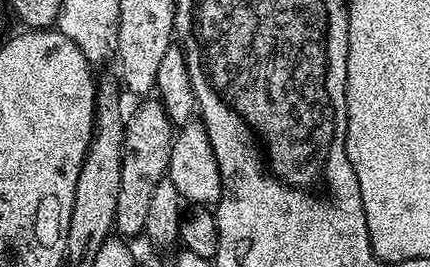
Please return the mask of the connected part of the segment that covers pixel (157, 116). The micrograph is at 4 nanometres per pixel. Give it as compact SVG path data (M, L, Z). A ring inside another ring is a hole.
M144 97L127 116L124 124L124 152L122 153L122 182L118 188L118 209L115 230L121 236L138 237L144 235L146 216L150 210L150 200L158 181L166 178L170 165L174 126L167 109L156 97Z

